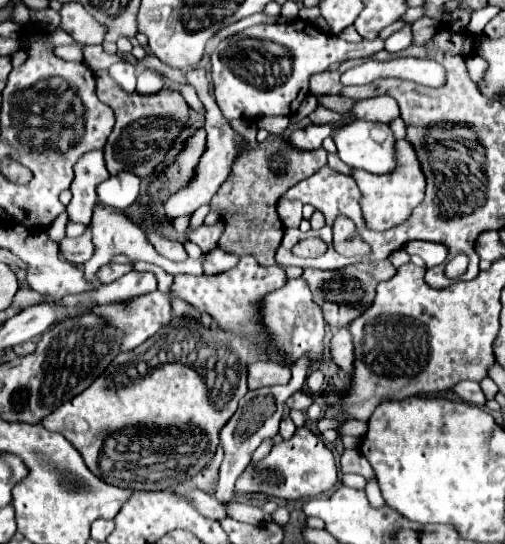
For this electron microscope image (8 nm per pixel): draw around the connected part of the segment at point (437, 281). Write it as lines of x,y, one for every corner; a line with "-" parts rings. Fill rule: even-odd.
439,264
433,268
433,284
431,284
433,288
447,288
451,282
455,282
455,280
447,280
443,276
443,268
445,268
445,264

